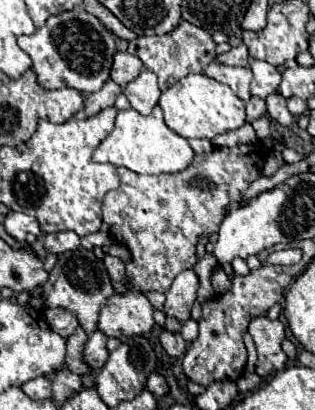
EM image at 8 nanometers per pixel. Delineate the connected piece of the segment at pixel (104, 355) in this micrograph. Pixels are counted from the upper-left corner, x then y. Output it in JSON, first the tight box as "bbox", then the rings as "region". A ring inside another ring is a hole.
{"bbox":[84,330,108,370],"region":[[[96,330],[86,346],[84,346],[84,360],[94,368],[100,370],[104,366],[104,362],[108,360],[108,350],[106,350],[106,334],[102,330]]]}

